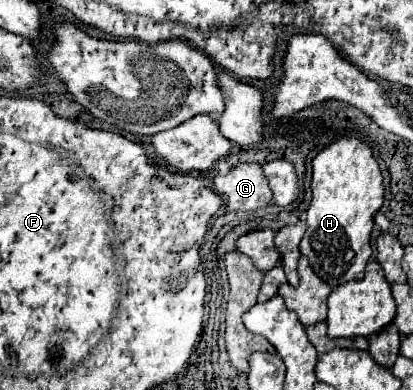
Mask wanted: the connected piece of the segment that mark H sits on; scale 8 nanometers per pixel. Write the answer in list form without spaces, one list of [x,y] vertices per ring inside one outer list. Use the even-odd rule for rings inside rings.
[[[342,137],[312,161],[312,203],[306,213],[308,231],[300,243],[300,251],[310,261],[314,273],[330,287],[364,277],[364,267],[372,255],[370,235],[374,215],[382,203],[382,173],[364,141]]]

